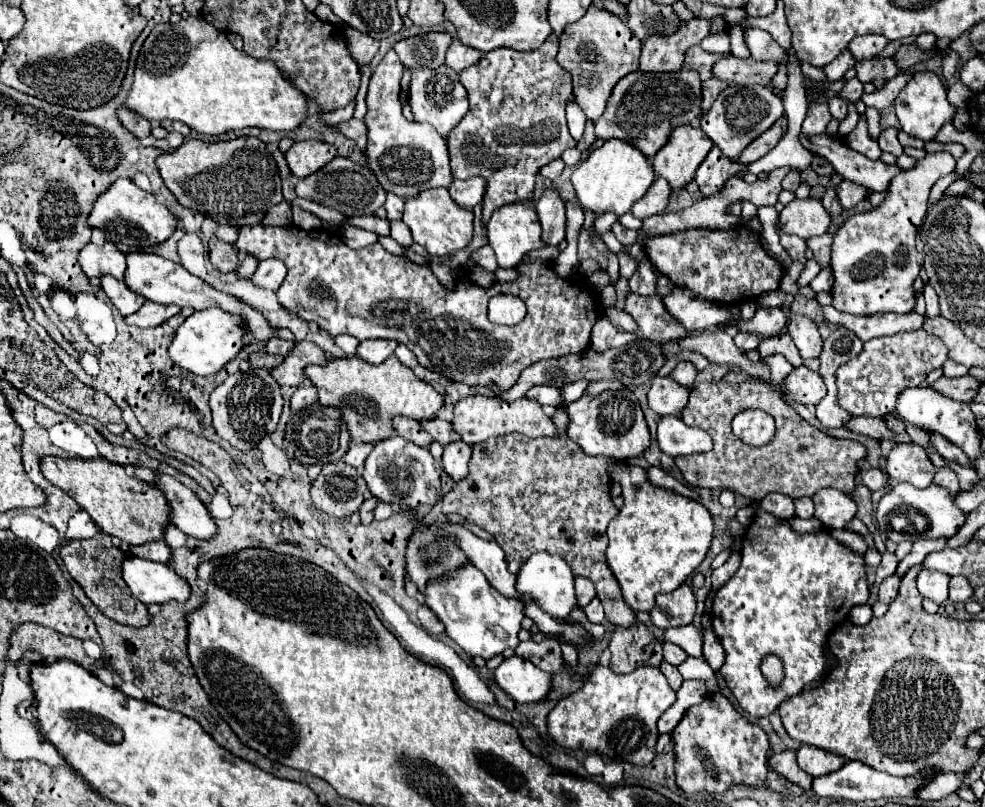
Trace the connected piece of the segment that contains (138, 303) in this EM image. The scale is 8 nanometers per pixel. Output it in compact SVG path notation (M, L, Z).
M103 276L101 278L101 290L107 294L107 298L111 300L111 304L123 314L123 316L129 316L133 312L137 312L141 306L143 306L143 298L135 292L131 292L125 282L121 280L115 280L111 276Z

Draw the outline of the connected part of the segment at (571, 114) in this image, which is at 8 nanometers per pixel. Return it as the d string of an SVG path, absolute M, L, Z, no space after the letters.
M575 100L567 102L567 124L569 124L569 132L575 140L581 140L583 136L583 128L585 128L585 114L579 108L579 104Z

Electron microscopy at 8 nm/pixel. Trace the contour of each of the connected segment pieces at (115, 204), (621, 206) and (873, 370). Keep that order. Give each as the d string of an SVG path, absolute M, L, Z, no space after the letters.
M119 178L107 192L101 192L91 208L91 216L87 216L87 224L91 228L99 228L107 240L115 244L127 244L133 248L147 248L167 240L175 230L175 216L155 200L153 194L137 188L129 178Z
M611 138L601 148L597 148L587 160L583 160L575 168L571 176L577 200L585 210L591 210L595 214L613 212L617 216L627 214L633 202L647 192L653 180L655 180L655 172L651 168L651 162L643 158L643 154L639 154L637 148L617 138Z
M925 330L901 332L893 336L883 336L865 342L861 354L855 360L845 362L837 370L839 404L853 416L875 416L883 418L895 410L895 398L901 390L919 386L925 382L927 374L941 368L947 360L947 346L941 338L927 334Z

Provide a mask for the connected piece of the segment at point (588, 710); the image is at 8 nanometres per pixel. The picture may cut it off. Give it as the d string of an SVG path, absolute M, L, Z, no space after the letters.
M599 664L587 678L581 692L573 692L559 700L549 712L547 732L565 750L597 752L615 762L645 766L655 758L655 724L673 702L675 694L659 668L643 666L635 668L631 674L617 676L607 666Z

